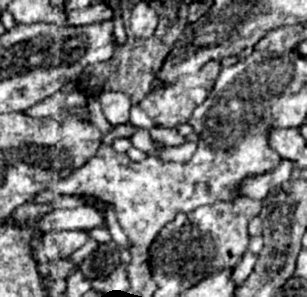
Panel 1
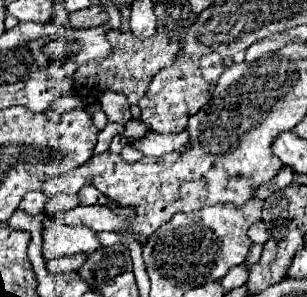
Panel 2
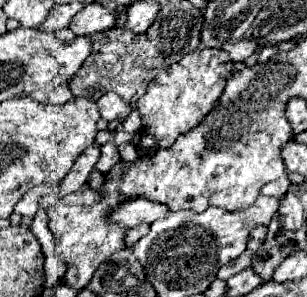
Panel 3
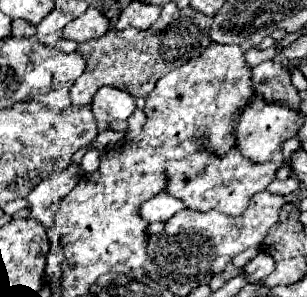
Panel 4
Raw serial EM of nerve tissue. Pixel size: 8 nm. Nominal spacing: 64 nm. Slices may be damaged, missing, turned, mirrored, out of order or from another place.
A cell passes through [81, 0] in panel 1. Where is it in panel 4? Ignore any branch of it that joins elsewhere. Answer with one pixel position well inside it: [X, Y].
[49, 32]

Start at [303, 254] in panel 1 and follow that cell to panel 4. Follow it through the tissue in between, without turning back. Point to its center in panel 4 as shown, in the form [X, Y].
[288, 272]

